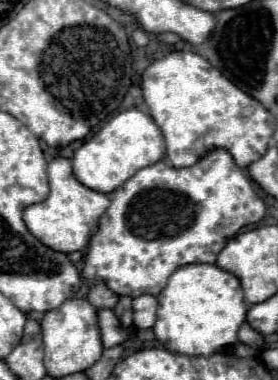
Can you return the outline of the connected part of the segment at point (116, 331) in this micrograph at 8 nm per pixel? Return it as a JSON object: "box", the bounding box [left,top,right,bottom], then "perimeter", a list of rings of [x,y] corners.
{"box":[97,309,129,347],"perimeter":[[[97,309],[97,319],[99,319],[103,347],[113,347],[113,345],[119,345],[121,341],[129,339],[129,331],[125,331],[121,327],[119,319],[113,317],[111,309]]]}

